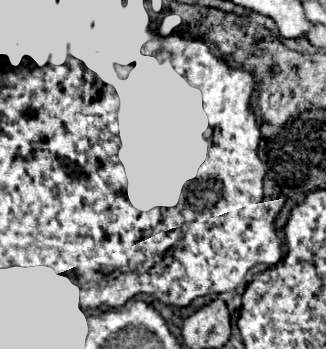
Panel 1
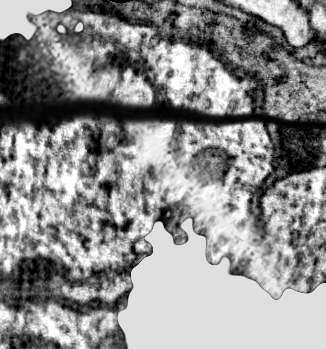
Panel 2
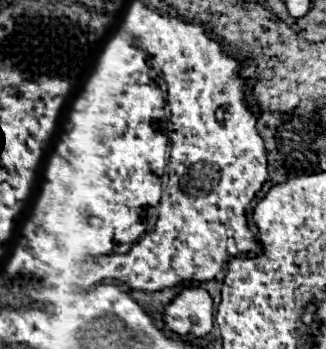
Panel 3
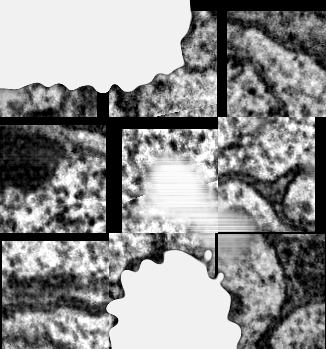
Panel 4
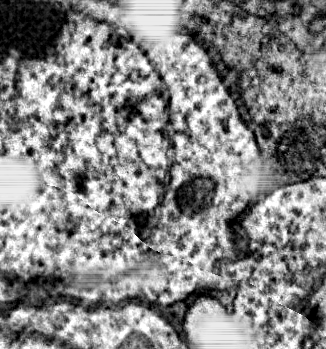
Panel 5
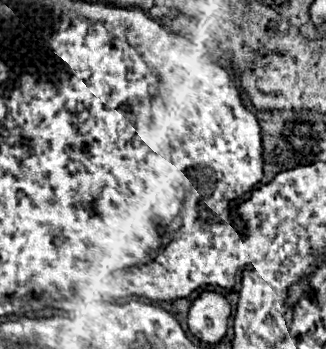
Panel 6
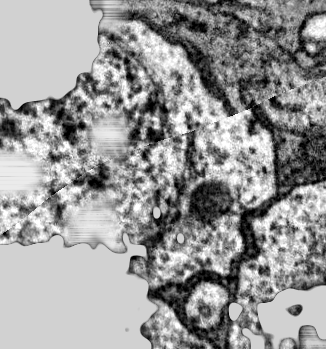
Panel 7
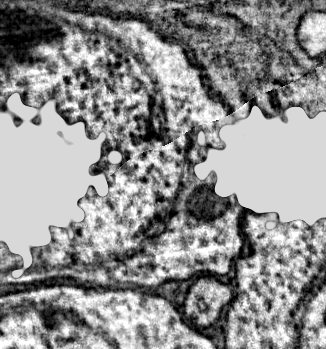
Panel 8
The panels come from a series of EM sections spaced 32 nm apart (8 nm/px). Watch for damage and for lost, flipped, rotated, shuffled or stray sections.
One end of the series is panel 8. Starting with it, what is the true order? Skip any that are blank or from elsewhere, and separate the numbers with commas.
8, 7, 6, 5, 4, 3, 2, 1

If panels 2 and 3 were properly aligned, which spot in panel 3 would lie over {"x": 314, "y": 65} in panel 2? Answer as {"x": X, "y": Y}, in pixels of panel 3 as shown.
{"x": 315, "y": 40}

